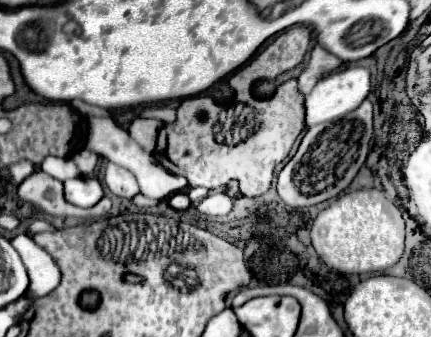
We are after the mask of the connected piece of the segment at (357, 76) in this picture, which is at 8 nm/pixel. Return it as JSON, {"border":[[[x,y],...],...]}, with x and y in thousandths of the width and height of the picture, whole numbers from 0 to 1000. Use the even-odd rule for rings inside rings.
{"border":[[[803,202],[761,220],[710,285],[710,374],[784,362],[826,326],[858,273],[858,214],[849,202]]]}

